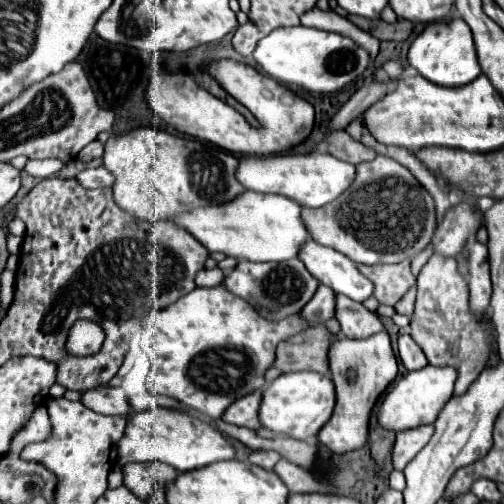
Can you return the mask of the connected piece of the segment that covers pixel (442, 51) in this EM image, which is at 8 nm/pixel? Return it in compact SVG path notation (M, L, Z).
M452 17L452 19L440 21L440 23L426 25L426 29L412 41L412 45L408 49L408 63L424 79L428 79L436 85L444 85L444 87L466 85L482 73L470 27L460 17Z

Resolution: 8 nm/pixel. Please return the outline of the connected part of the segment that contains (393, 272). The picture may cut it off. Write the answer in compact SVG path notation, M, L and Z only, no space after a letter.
M402 261L398 265L372 265L372 267L358 265L358 267L376 285L374 297L382 305L396 305L408 291L408 287L414 283L414 277L410 273L410 261Z

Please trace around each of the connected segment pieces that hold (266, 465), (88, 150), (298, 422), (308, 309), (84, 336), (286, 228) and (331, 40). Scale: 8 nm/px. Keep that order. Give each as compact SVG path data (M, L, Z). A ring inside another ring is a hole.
M252 451L248 459L250 459L250 463L254 463L254 465L258 465L262 469L274 469L280 455L276 451Z
M96 139L96 141L88 143L88 145L78 153L78 159L84 161L84 163L90 163L92 159L100 159L102 153L104 153L104 143L100 143L100 141Z
M298 371L298 373L282 373L264 389L258 421L264 429L274 433L288 433L292 439L312 441L322 425L330 419L334 409L334 385L328 375L320 375L314 371Z
M320 285L310 303L304 305L300 317L310 325L324 325L334 315L334 291Z
M76 321L68 333L66 351L72 357L86 357L98 353L100 345L104 343L104 329L94 325L94 321Z
M246 191L236 201L214 207L200 207L190 213L182 213L174 219L210 253L224 253L238 261L290 261L298 257L300 247L310 239L310 233L302 221L302 205L284 195L264 195Z
M304 25L274 29L270 35L258 41L252 59L266 75L276 79L278 83L298 85L314 93L332 93L342 89L350 81L360 77L370 63L368 53L352 39Z

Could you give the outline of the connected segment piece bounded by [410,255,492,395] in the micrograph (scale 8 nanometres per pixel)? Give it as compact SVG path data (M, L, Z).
M432 255L418 275L416 309L410 321L410 335L426 353L430 365L454 367L458 379L454 395L464 395L466 389L482 373L488 351L492 349L492 333L486 321L476 321L468 309L468 283L458 271L458 263L452 257Z

